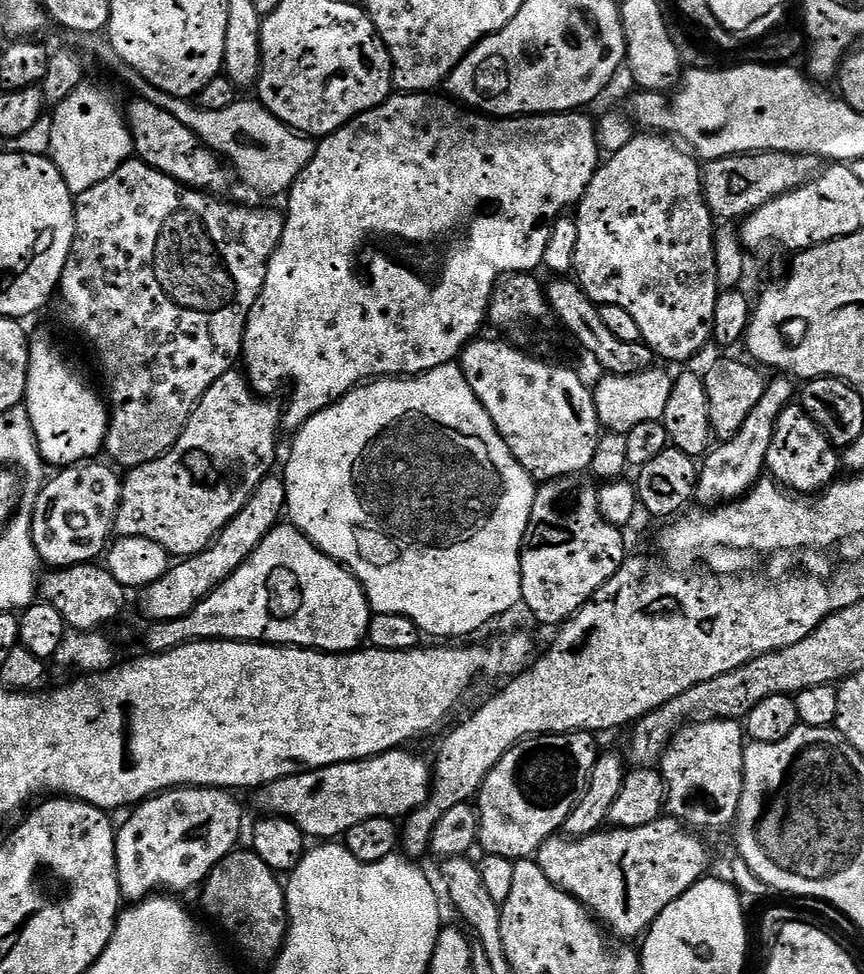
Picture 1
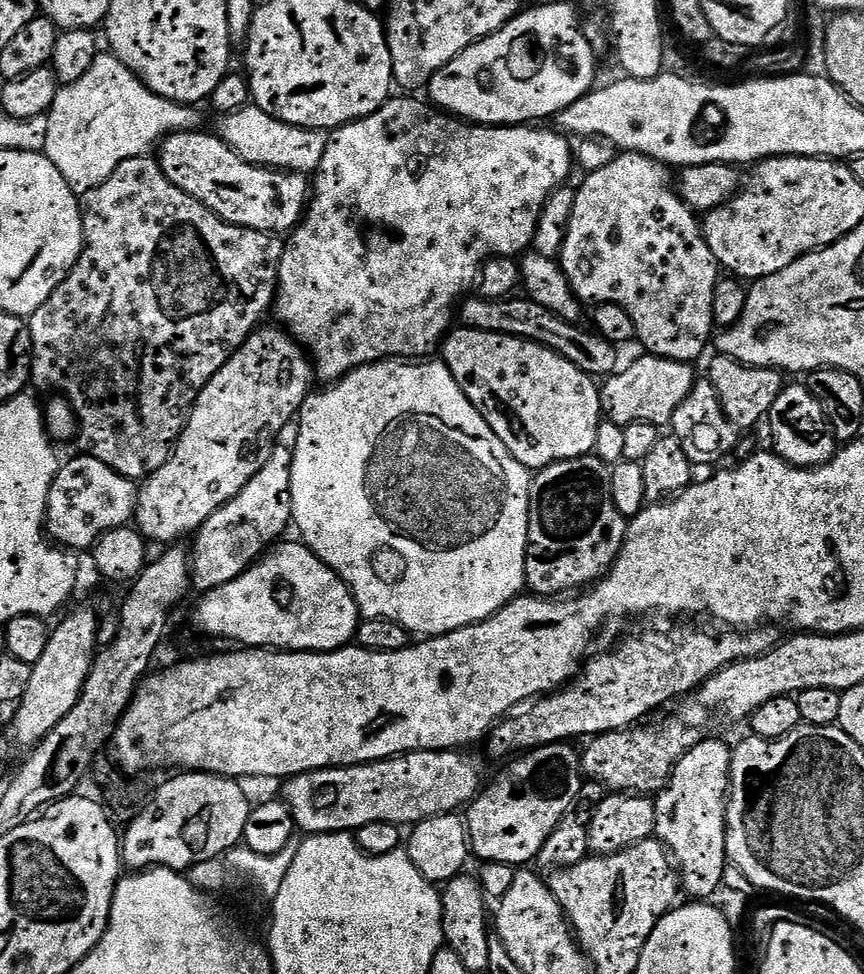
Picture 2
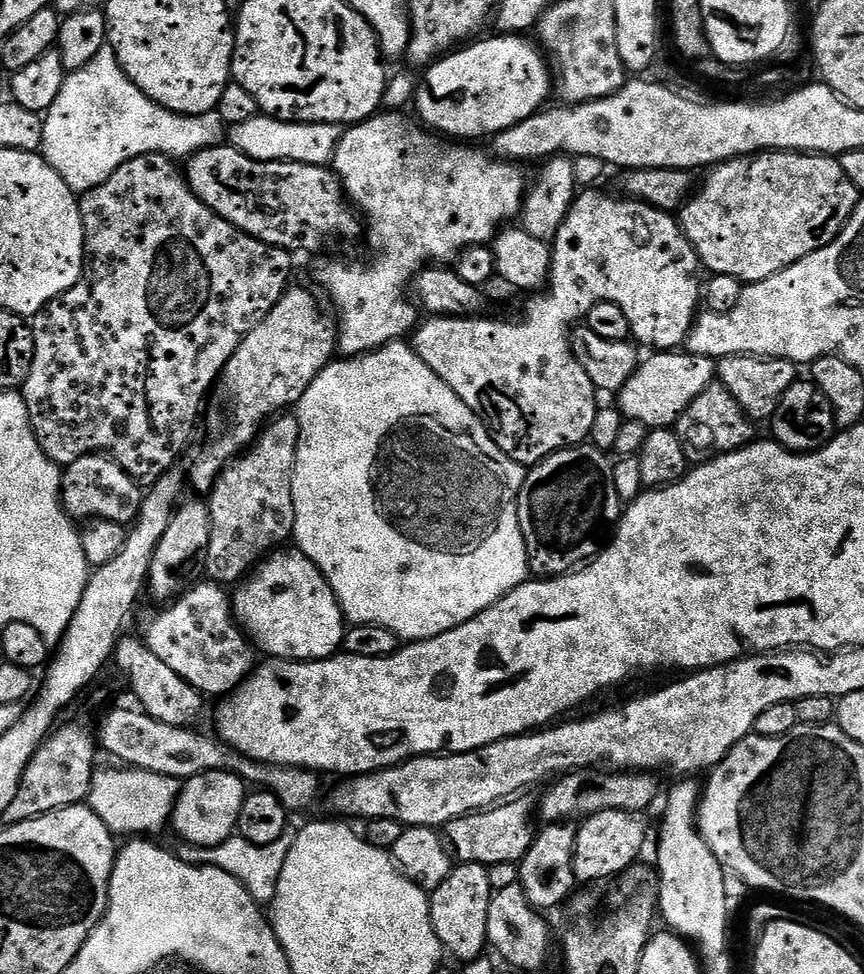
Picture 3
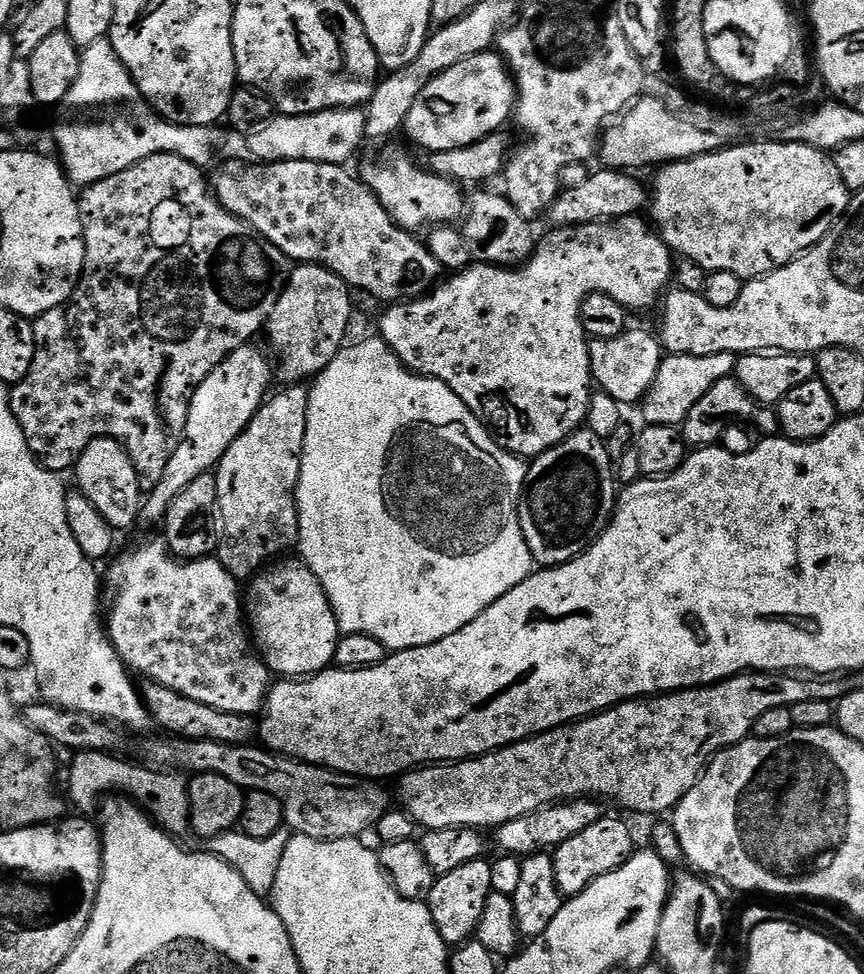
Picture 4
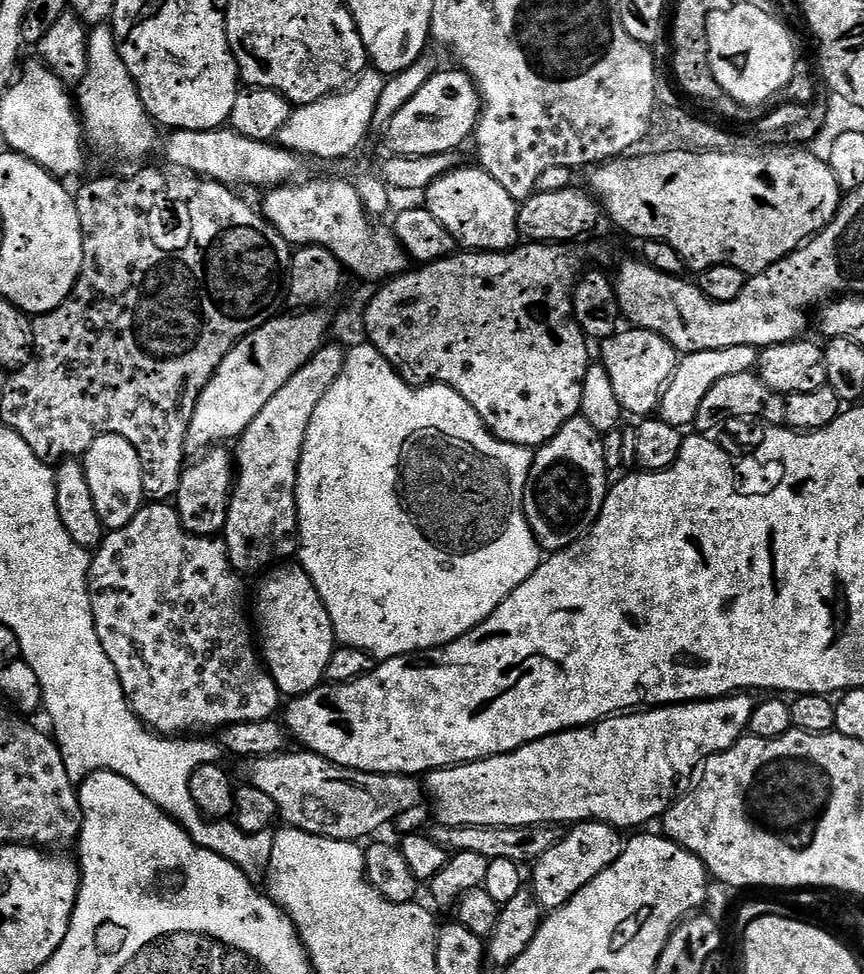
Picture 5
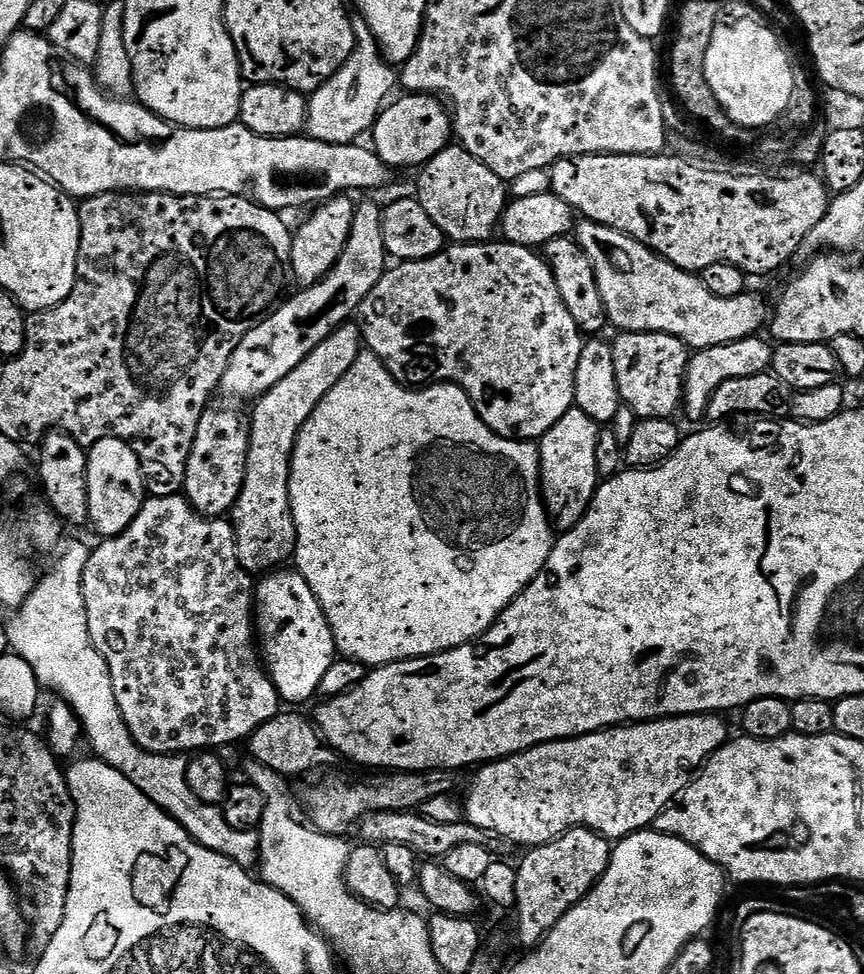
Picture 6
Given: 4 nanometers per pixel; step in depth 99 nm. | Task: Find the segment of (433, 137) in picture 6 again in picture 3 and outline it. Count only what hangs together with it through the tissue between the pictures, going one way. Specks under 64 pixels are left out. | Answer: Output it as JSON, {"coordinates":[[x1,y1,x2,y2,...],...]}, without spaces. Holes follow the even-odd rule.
{"coordinates":[[492,34,489,40,477,39,459,50,447,53,435,64,427,65,425,72,428,73,424,80,422,76,419,81,414,97,414,109,417,112,415,115,433,133,472,142,475,136,495,137,497,132,504,132,510,126,541,111,549,103,548,91,553,91,554,76,545,53,540,53,528,38,524,34]]}

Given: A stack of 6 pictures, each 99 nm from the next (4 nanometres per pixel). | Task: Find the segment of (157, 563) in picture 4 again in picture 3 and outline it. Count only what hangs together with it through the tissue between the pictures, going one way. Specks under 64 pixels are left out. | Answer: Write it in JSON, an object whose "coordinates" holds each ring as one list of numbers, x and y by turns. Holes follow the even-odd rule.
{"coordinates":[[197,582,184,593,171,601,152,621,142,635,143,643,158,656,174,674,178,674,190,686,194,686,205,697,224,698,239,688,240,683,254,671,252,660,253,645,236,623,229,593,215,582]]}

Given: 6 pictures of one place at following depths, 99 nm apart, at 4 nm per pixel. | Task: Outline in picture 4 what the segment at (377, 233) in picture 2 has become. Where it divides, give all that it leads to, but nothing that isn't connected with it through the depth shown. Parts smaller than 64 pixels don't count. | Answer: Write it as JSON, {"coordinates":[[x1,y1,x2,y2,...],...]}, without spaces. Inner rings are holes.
{"coordinates":[[400,152,366,165,362,179,399,228,424,230,429,226,446,224,455,221,455,216,457,219,466,208,466,196,460,193,462,188,457,181,435,176,427,167,420,165,419,168,410,157]]}

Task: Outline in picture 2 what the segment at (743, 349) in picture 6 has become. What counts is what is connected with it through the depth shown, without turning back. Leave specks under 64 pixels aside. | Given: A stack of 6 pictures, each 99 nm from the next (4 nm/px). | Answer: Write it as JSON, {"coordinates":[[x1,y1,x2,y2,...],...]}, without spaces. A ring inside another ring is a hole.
{"coordinates":[[644,354,641,360,634,361,629,368,623,368,613,372,599,385,603,415,615,424,650,422,657,426,671,425,674,410,682,406,682,398,690,394,693,384,698,379,697,373,692,373,691,363,667,360,651,354]]}

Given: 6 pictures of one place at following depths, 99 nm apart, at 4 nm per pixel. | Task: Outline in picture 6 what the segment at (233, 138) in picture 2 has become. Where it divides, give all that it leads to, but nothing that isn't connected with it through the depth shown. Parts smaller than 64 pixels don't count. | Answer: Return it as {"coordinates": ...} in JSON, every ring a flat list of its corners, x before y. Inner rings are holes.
{"coordinates":[[357,19,352,29,356,35,356,48,350,54,348,61,342,66,334,78,325,82,318,91,311,93,308,100,308,123,306,125,307,135,313,140,330,142,331,144,350,144,361,139,360,135,367,133,372,125,376,123,382,109,389,103,393,95,392,87,395,89,398,84,398,76,390,67,387,60,381,56,381,50,376,38,363,19]]}

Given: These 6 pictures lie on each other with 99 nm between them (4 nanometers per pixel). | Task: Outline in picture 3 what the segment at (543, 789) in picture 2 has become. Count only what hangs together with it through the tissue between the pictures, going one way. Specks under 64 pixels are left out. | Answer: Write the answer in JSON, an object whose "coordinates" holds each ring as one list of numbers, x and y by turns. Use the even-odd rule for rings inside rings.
{"coordinates":[[512,798,507,802,501,802,487,810,472,812,468,816,459,816,457,820,443,825,442,832,446,837,446,843,454,853,455,859,462,864,482,864,491,866,494,864,516,864,526,854,532,844,534,829,532,830,532,816,534,820,534,804,525,798]]}

